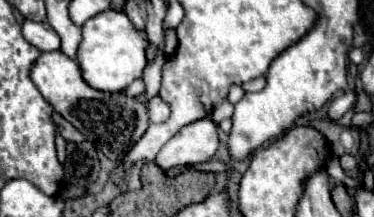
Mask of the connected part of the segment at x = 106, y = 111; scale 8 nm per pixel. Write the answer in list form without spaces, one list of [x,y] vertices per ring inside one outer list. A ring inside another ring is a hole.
[[[60,51],[42,53],[32,71],[32,83],[44,95],[44,99],[66,119],[70,121],[86,139],[94,141],[94,145],[114,163],[122,161],[124,155],[132,149],[132,145],[146,133],[150,125],[148,103],[138,97],[128,97],[124,91],[108,93],[92,89],[84,79],[80,65],[68,59]]]

